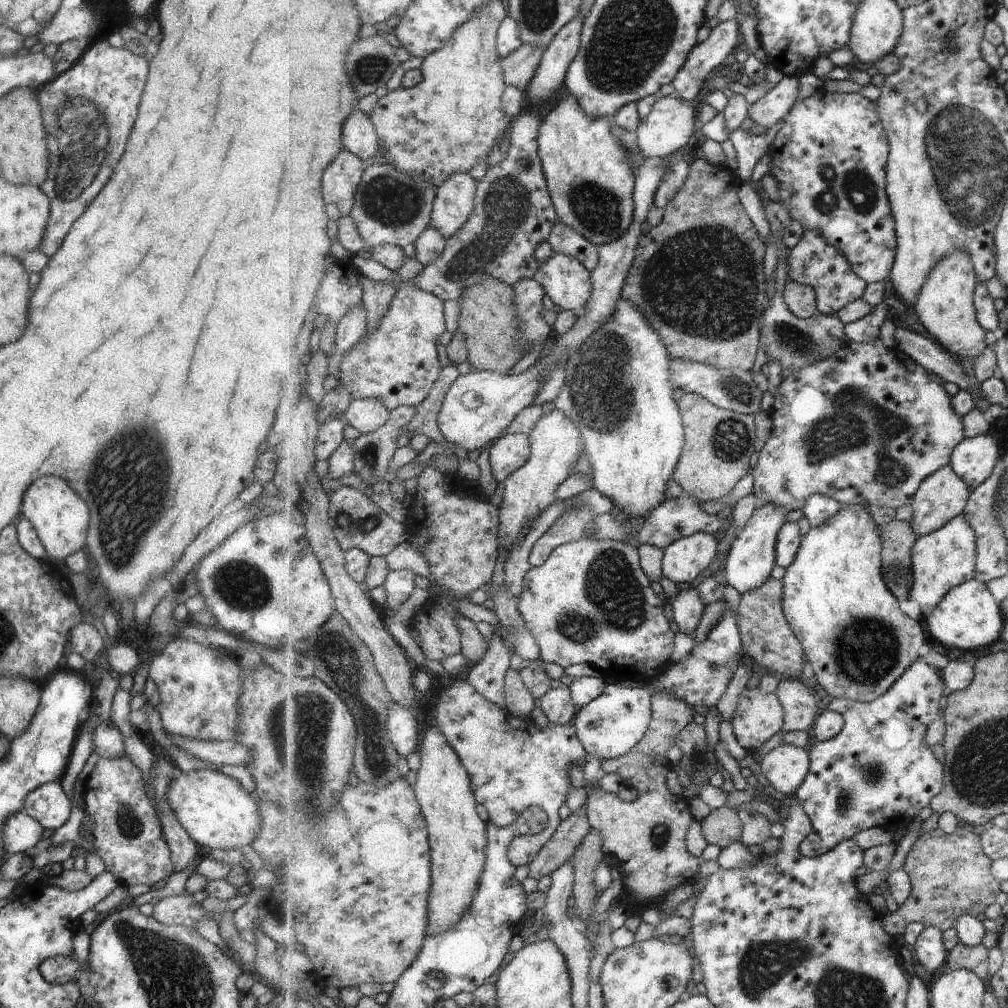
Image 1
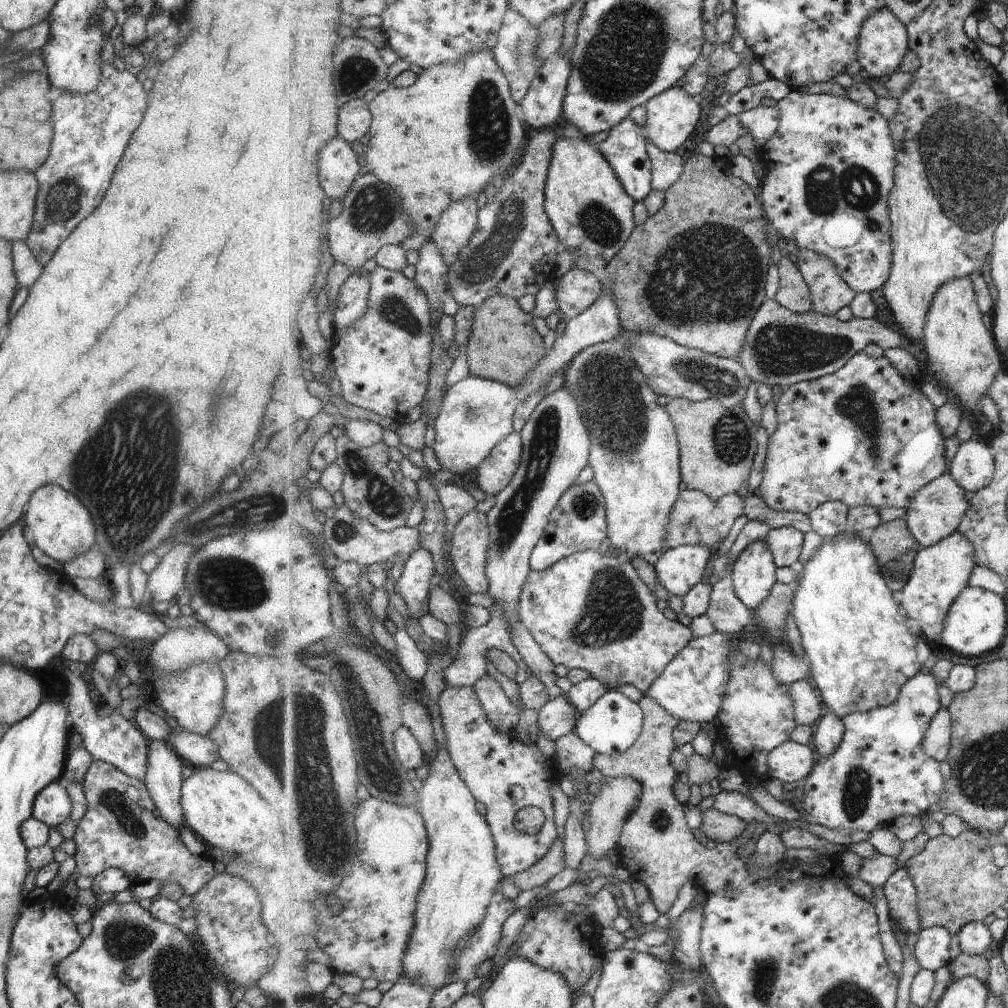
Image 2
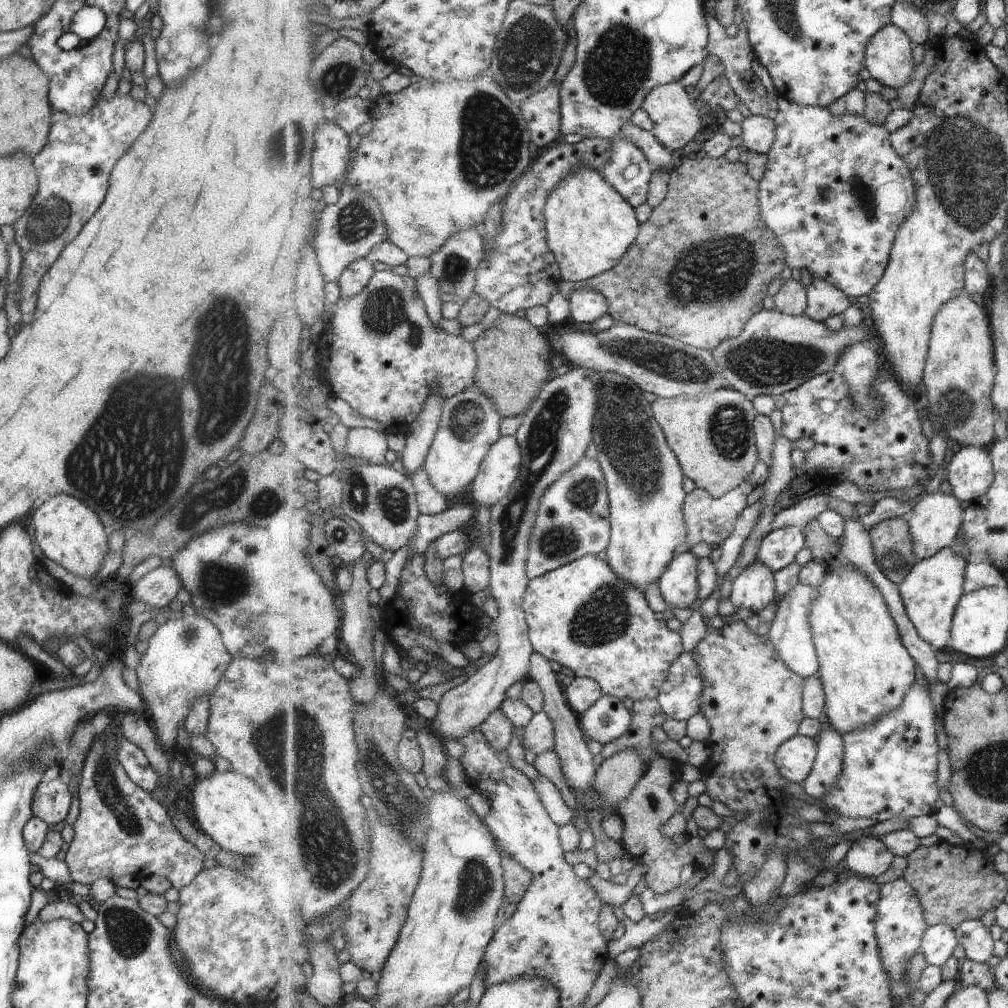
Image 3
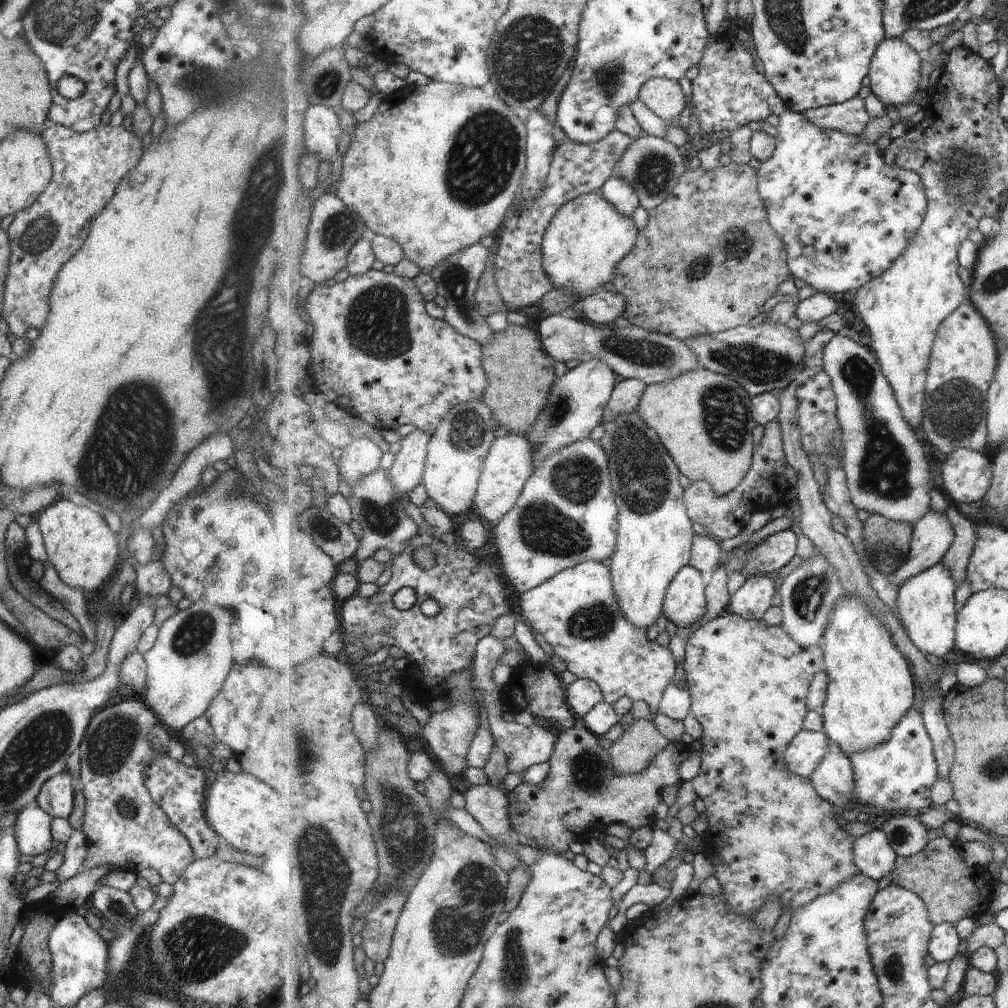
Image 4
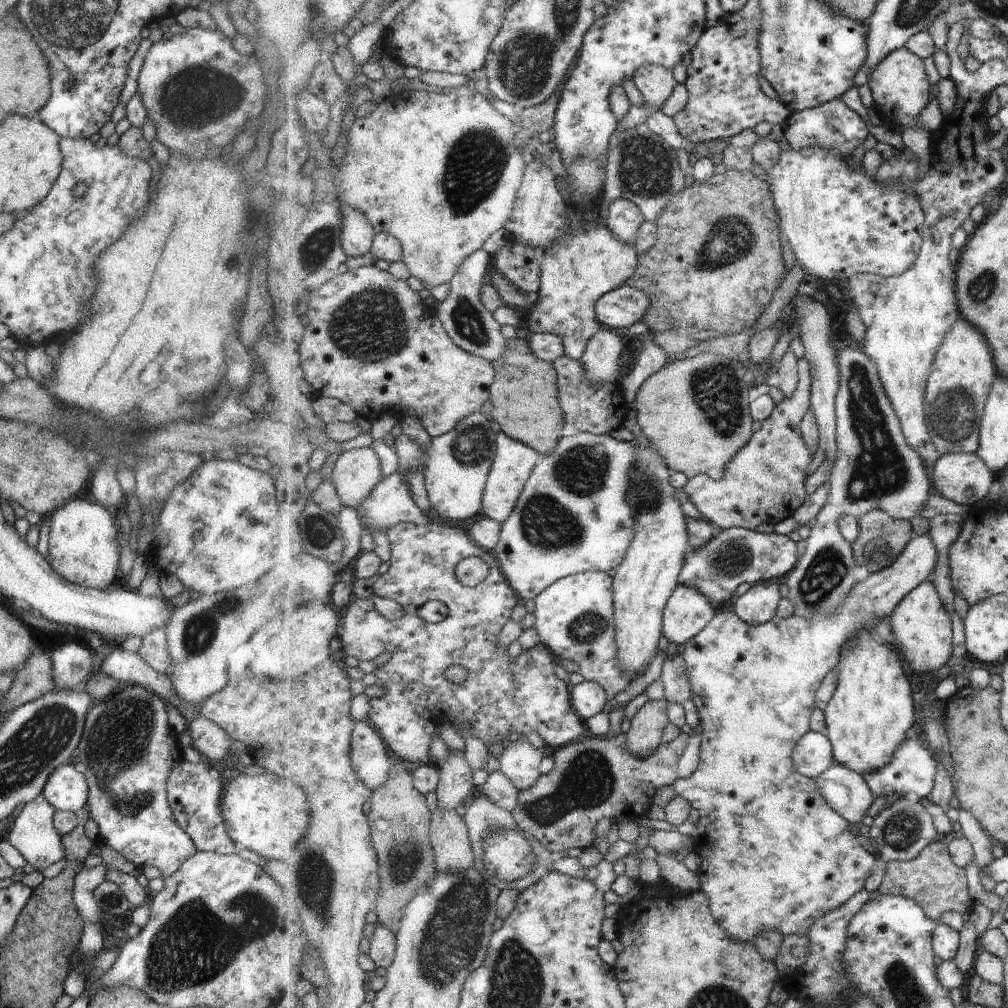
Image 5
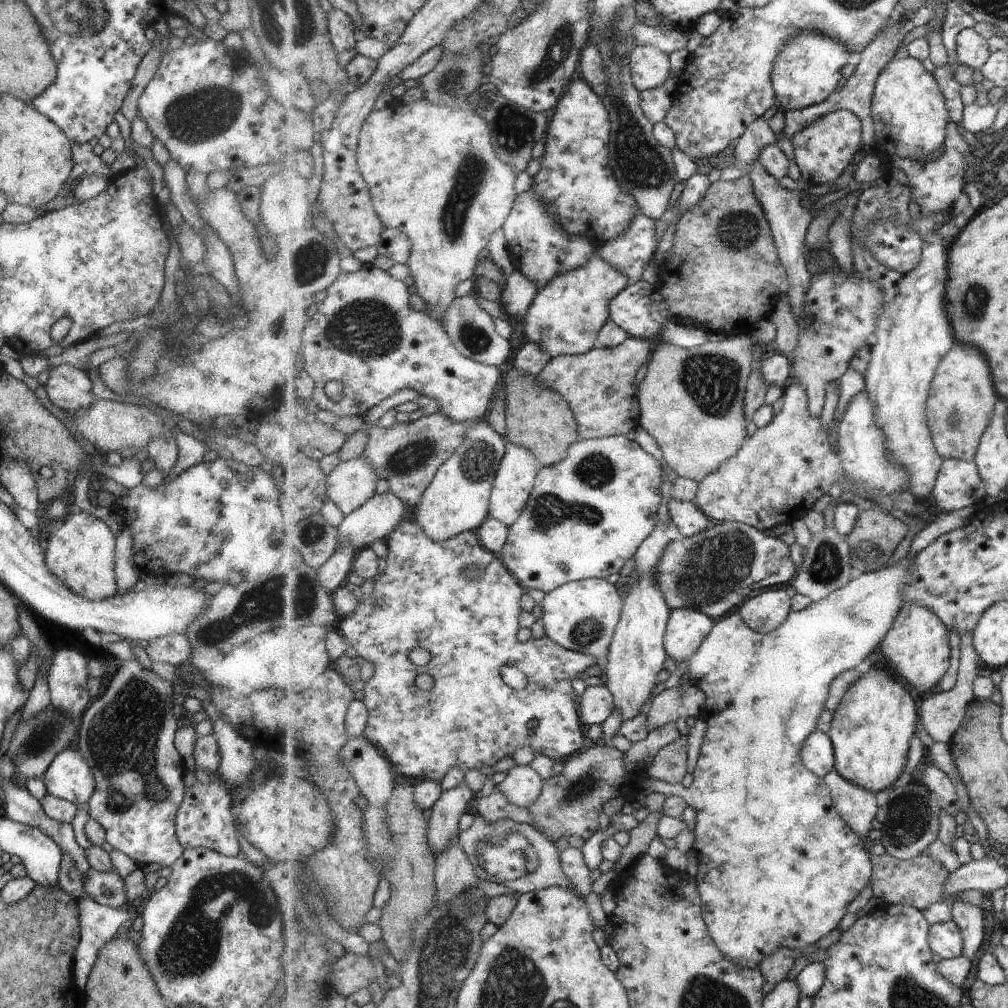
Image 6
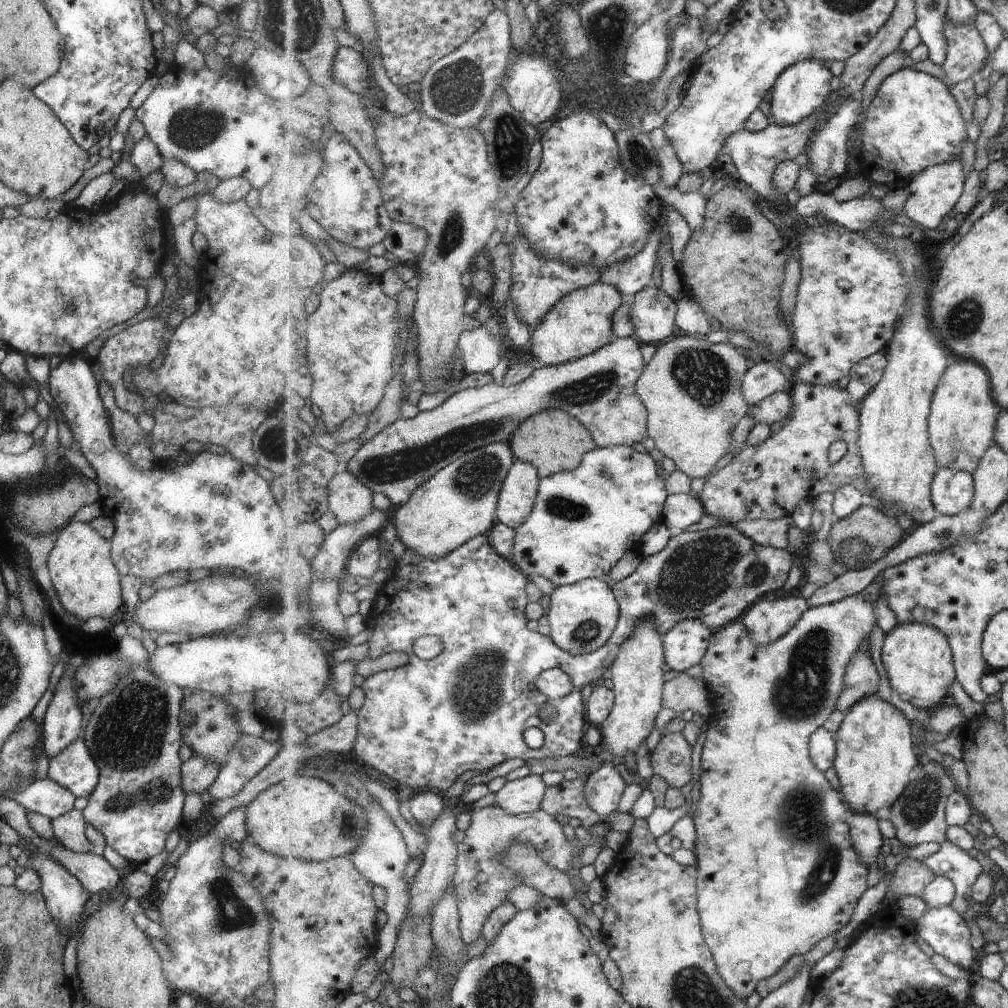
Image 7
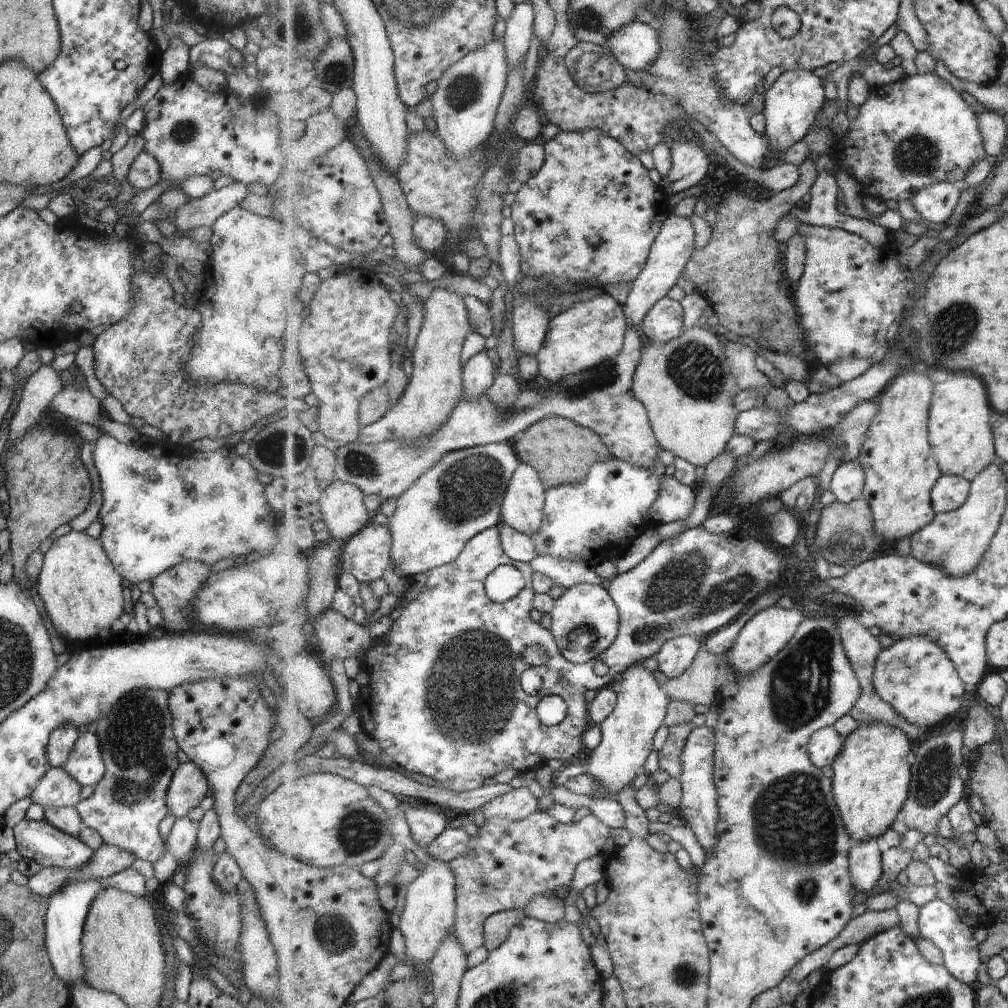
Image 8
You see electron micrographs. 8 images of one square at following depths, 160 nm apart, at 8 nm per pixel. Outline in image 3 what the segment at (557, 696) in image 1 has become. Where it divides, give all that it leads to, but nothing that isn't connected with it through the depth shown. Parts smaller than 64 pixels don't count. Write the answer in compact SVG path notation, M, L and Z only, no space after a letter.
M544 710L536 713L533 720L523 728L522 744L537 757L540 754L554 750L556 747L555 725Z

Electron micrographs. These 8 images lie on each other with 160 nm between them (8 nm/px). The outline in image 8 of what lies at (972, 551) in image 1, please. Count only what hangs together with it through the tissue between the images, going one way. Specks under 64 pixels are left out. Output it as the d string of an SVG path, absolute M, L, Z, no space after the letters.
M921 635L900 638L892 647L882 650L875 665L874 685L883 700L925 733L929 728L953 718L961 710L968 693L946 650Z

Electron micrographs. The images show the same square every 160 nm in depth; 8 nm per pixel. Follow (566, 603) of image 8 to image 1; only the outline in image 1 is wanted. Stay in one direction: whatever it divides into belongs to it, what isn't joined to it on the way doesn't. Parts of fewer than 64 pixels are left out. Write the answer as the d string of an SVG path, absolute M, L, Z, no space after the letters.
M601 539L570 542L556 548L543 566L531 567L523 581L518 609L528 631L539 643L544 662L555 662L565 668L585 662L605 678L629 678L645 683L660 677L671 666L676 628L663 614L666 602L651 588L639 549L626 543Z

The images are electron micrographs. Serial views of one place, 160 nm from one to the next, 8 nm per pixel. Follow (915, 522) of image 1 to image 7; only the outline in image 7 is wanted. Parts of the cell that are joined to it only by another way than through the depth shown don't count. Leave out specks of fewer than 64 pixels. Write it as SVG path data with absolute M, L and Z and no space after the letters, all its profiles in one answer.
M849 595L818 607L809 607L805 615L781 640L768 645L756 645L750 632L741 620L731 623L715 631L713 641L703 657L702 676L706 680L712 702L712 715L707 719L706 740L702 746L700 792L693 820L696 824L696 858L699 867L699 916L702 920L702 931L710 946L718 966L718 971L726 983L734 990L735 996L746 1000L757 990L763 979L775 976L795 955L806 955L818 942L833 934L847 932L854 919L856 908L863 894L869 888L868 875L870 869L862 862L856 848L851 842L849 819L851 810L844 802L844 794L838 791L825 778L811 760L810 738L815 731L823 727L831 714L838 710L838 700L846 691L846 670L851 659L867 646L871 630L877 626L877 616L873 612L874 604L861 596Z

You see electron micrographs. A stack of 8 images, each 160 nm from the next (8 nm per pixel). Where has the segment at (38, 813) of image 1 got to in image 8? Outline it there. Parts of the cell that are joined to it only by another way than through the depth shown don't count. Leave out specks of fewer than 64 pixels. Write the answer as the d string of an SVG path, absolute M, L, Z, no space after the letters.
M94 730L79 734L61 768L82 787L95 784L104 773L104 762Z

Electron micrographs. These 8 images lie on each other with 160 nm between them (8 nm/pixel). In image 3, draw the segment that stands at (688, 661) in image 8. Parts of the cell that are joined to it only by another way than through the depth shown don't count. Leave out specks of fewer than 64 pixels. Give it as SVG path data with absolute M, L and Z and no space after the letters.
M691 551L676 556L658 586L668 607L689 607L699 596L698 557Z

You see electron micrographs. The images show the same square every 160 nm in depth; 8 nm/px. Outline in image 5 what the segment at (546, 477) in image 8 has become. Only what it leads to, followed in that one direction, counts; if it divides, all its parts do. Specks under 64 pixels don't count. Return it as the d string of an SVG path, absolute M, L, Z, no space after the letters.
M518 333L515 338L507 341L502 358L494 363L496 370L495 382L491 391L490 400L493 404L492 418L499 430L506 432L507 436L534 448L539 454L547 456L553 454L563 438L561 430L566 422L566 415L562 409L562 401L559 388L559 372L554 363L539 360L531 350L528 334Z

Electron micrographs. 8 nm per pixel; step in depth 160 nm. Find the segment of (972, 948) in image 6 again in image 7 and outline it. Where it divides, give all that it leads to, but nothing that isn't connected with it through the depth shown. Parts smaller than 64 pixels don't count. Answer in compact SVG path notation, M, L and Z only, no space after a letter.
M945 841L935 854L922 860L936 876L947 877L956 886L956 897L952 907L964 918L964 912L971 909L967 898L973 898L974 884L983 873L983 866L967 851L961 850L950 841Z

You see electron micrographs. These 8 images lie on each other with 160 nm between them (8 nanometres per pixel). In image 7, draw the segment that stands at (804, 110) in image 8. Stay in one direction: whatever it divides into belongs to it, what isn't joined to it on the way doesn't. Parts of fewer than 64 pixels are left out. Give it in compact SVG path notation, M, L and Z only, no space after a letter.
M815 59L798 62L788 68L779 76L772 88L770 112L774 120L773 124L796 125L815 112L819 112L833 93L831 91L831 78L833 78L831 70L825 68L822 61Z

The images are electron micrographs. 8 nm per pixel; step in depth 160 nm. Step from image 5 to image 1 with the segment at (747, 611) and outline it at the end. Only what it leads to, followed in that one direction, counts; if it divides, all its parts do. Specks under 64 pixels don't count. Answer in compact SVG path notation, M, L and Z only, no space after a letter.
M773 503L757 507L752 519L733 541L724 572L728 584L737 589L739 594L744 595L761 588L771 578L771 572L773 572L773 568L777 564L776 547L778 536L783 525L787 523L785 516L787 516L788 511L790 510L782 509Z

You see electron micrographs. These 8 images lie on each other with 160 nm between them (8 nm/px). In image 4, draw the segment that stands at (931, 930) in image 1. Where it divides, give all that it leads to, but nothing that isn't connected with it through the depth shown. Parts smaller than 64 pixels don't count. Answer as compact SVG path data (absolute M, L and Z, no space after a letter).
M954 924L935 925L931 934L930 957L936 963L950 963L959 954L961 938Z

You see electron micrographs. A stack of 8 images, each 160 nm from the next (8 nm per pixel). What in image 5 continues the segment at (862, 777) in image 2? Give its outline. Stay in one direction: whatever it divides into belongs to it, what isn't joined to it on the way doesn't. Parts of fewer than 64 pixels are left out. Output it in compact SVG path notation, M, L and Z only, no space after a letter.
M910 733L909 738L899 745L888 765L877 772L863 776L876 797L899 792L902 796L911 796L926 802L936 785L935 777L939 772L938 763L929 746L925 746L925 742Z

